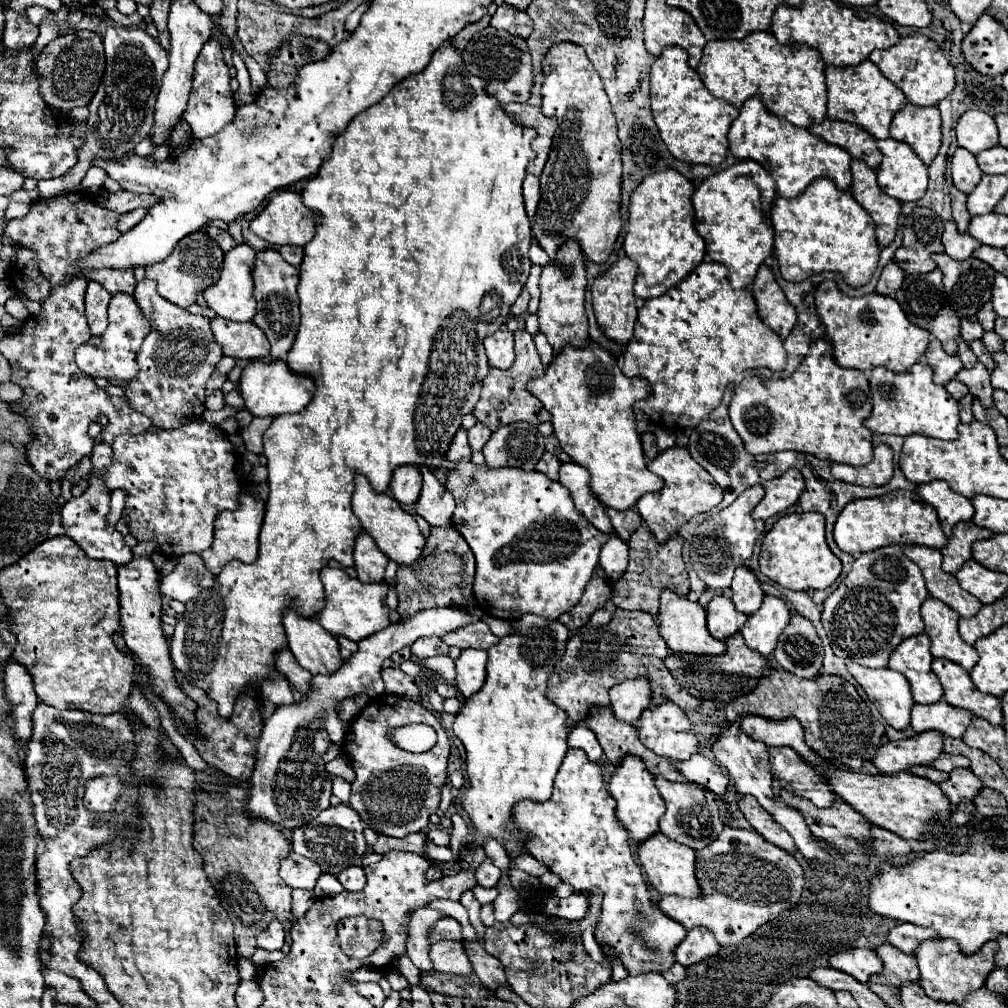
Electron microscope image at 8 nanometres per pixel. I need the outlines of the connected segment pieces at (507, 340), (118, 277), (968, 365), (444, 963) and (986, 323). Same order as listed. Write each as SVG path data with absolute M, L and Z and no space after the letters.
M506 329L496 331L488 339L484 339L484 347L488 353L488 361L496 369L508 369L514 361L514 335Z
M98 269L98 271L90 273L90 279L100 283L104 289L108 289L110 295L116 295L116 293L132 295L134 287L136 287L134 271L130 271L130 269L124 269L124 271L118 271L118 269Z
M958 337L958 341L956 341L956 343L958 343L958 353L956 353L956 355L958 355L958 357L960 357L960 361L964 363L964 369L972 369L972 367L976 365L976 361L978 361L978 359L972 355L972 351L970 351L970 347L968 347L968 343L966 343L966 341L962 341L962 339Z
M440 941L440 943L432 945L430 959L432 959L436 971L458 973L458 975L472 973L472 965L468 961L468 955L464 953L462 943L458 943L458 941Z
M986 303L980 311L978 311L978 321L980 325L984 327L984 331L992 331L994 329L994 319L996 319L996 313L992 311L992 303Z

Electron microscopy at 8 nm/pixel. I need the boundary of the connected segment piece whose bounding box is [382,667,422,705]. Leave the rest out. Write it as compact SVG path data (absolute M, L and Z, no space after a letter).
M390 667L390 669L382 671L382 677L384 677L384 683L386 683L386 691L388 693L410 697L412 701L418 701L418 705L422 705L422 695L418 691L418 685L402 669L392 669Z

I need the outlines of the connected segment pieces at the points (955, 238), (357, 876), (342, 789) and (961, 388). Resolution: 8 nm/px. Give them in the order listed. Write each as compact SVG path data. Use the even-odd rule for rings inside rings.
M948 221L944 235L942 235L942 243L946 247L946 253L956 259L956 261L964 261L972 255L974 249L980 247L980 241L976 241L974 237L970 237L968 233L958 233L956 231L956 223Z
M348 867L338 875L338 881L342 883L346 891L360 891L366 883L366 877L364 877L362 867Z
M334 777L334 795L342 799L342 803L348 803L350 799L350 783L342 777Z
M952 379L948 385L946 385L946 391L958 401L958 399L962 399L964 395L968 395L968 387L964 385L964 383L960 383L958 379Z

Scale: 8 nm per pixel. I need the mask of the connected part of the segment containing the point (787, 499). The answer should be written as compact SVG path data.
M792 467L782 477L764 481L762 487L764 499L754 507L752 517L766 521L798 501L800 493L804 491L804 477L796 467Z

